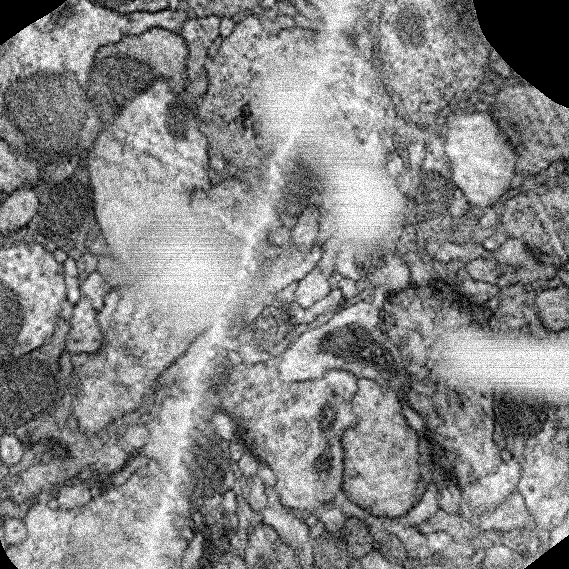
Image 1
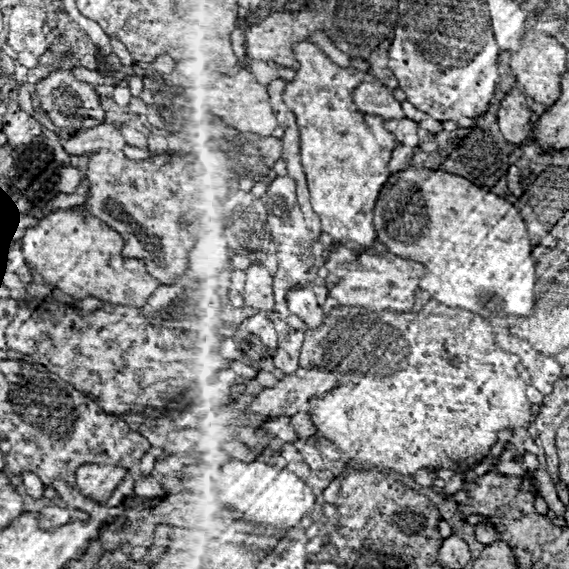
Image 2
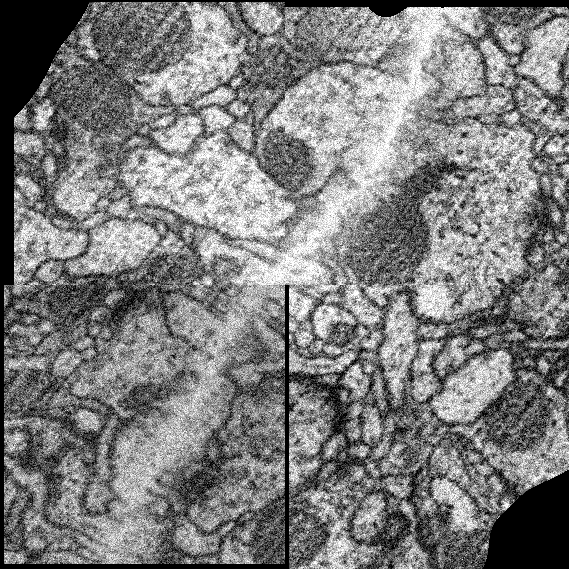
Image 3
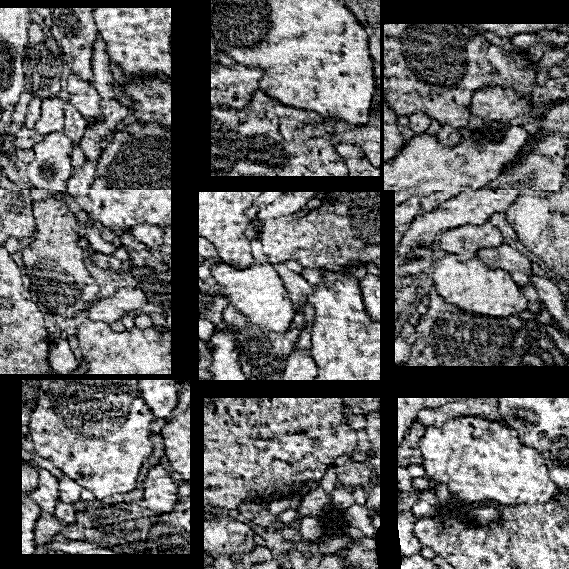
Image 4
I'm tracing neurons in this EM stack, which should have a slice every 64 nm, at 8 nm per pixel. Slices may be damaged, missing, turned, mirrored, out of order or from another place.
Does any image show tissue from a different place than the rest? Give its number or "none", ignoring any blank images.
none

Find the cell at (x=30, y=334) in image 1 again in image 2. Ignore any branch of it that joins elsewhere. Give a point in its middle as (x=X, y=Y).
(x=443, y=52)

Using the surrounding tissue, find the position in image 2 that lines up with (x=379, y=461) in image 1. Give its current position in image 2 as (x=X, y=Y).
(x=80, y=251)

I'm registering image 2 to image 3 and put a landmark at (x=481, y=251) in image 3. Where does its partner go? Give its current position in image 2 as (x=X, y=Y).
(x=401, y=431)

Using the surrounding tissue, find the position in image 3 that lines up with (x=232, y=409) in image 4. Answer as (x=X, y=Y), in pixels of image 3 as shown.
(x=442, y=222)

